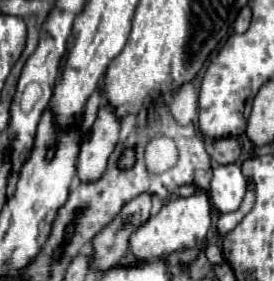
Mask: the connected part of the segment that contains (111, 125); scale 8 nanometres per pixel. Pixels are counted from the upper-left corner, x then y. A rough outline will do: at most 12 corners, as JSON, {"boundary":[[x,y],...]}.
{"boundary":[[111,104],[99,108],[81,144],[77,174],[101,178],[119,140],[121,122]]}

